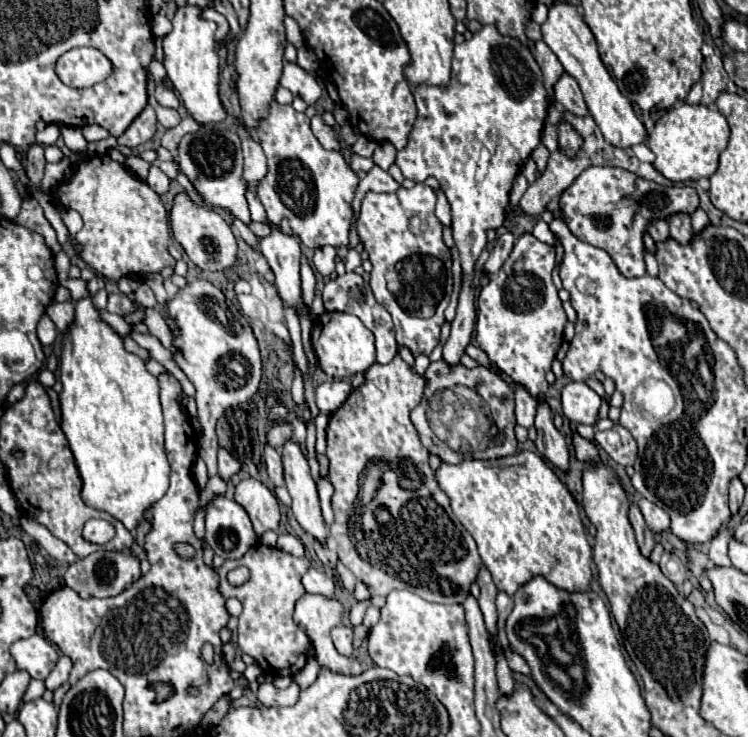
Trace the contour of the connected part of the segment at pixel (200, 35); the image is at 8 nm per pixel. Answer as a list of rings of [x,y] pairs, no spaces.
[[[178,7],[176,17],[172,19],[172,33],[164,37],[164,67],[168,71],[168,79],[172,81],[174,89],[182,97],[182,105],[194,117],[196,123],[218,123],[226,119],[226,109],[220,101],[218,93],[218,79],[220,79],[220,67],[218,67],[218,53],[214,43],[214,31],[216,23],[204,21],[198,17],[200,7]]]

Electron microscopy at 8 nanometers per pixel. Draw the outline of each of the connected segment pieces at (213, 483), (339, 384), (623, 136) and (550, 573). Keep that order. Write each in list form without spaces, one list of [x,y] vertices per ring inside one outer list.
[[[214,475],[210,481],[208,481],[208,485],[206,485],[206,489],[202,491],[202,507],[214,497],[214,495],[220,495],[220,493],[226,493],[226,481],[220,477],[220,475]]]
[[[324,381],[316,387],[316,405],[322,415],[332,415],[338,407],[344,405],[352,391],[352,385],[346,381]]]
[[[556,1],[554,7],[550,7],[548,19],[542,23],[542,39],[554,51],[554,55],[562,63],[564,71],[578,81],[578,85],[580,85],[580,89],[584,93],[588,111],[594,117],[594,121],[598,123],[604,139],[608,143],[616,145],[616,147],[630,147],[634,143],[644,141],[646,129],[644,129],[642,121],[636,117],[630,99],[626,99],[618,91],[614,79],[610,77],[604,63],[600,61],[596,39],[594,39],[590,27],[580,19],[574,5]]]
[[[520,451],[512,457],[496,459],[490,463],[498,465],[484,467],[484,461],[478,459],[466,459],[462,465],[442,463],[436,471],[436,479],[440,489],[450,497],[454,515],[474,537],[478,553],[492,573],[496,587],[500,591],[506,591],[508,595],[514,595],[522,585],[540,575],[568,593],[588,591],[592,581],[592,547],[578,513],[578,505],[568,487],[556,477],[556,473],[544,463],[538,453]]]

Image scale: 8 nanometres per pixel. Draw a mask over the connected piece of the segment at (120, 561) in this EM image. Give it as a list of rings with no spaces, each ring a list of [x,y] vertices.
[[[96,551],[88,555],[88,559],[78,559],[74,561],[64,575],[64,583],[74,589],[82,599],[92,599],[92,597],[112,597],[118,595],[120,591],[128,589],[134,581],[140,579],[140,561],[138,557],[130,553],[120,553],[120,551]]]

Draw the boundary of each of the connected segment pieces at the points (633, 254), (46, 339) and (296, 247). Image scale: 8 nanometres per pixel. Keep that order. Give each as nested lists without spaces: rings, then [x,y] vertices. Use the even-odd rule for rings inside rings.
[[[590,167],[560,195],[562,219],[572,235],[604,249],[624,277],[640,277],[646,273],[642,235],[650,219],[666,219],[672,211],[692,213],[696,207],[696,189],[678,185],[664,187],[618,167]]]
[[[44,315],[38,323],[38,339],[42,345],[50,345],[54,339],[56,339],[58,331],[56,331],[56,325],[52,323],[52,319],[48,315]]]
[[[272,227],[272,233],[262,239],[260,249],[270,263],[270,269],[276,279],[276,289],[284,305],[296,311],[300,317],[308,313],[310,319],[316,319],[316,313],[310,305],[304,303],[300,287],[300,241],[296,237],[284,235]]]

